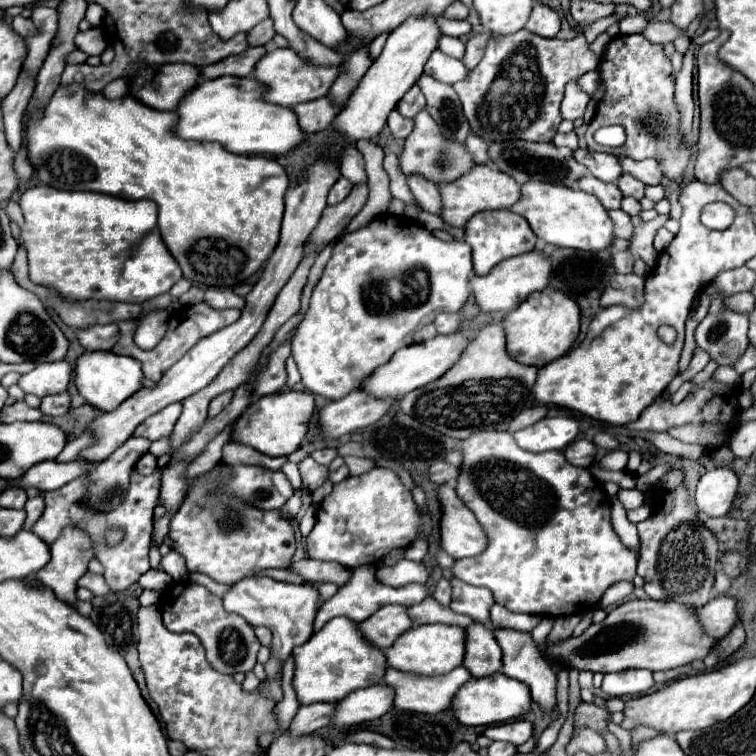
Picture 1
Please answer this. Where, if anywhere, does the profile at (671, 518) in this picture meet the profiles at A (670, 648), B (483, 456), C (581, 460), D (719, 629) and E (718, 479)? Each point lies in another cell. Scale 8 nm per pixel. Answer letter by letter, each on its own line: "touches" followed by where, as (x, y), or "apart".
A: touches (674, 600)
B: touches (637, 563)
C: apart
D: touches (707, 602)
E: touches (697, 508)

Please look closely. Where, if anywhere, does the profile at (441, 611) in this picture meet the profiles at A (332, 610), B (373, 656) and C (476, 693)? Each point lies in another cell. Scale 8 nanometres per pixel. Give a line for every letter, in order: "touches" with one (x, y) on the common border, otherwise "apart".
A: touches (420, 601)
B: apart
C: apart

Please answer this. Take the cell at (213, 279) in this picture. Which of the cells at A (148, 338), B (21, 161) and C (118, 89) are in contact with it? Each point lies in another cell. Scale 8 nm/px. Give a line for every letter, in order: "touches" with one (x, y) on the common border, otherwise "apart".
A: apart
B: touches (28, 159)
C: touches (113, 98)

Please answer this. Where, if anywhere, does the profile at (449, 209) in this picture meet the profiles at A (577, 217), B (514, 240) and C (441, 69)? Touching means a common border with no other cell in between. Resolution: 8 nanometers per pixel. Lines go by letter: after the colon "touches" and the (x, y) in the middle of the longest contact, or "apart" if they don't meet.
A: touches (518, 199)
B: touches (485, 210)
C: apart

